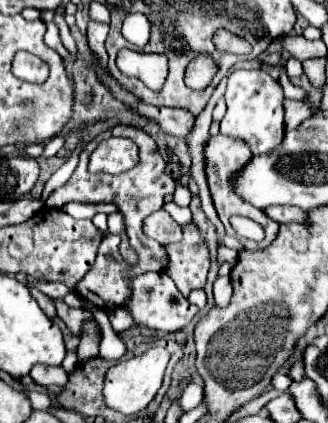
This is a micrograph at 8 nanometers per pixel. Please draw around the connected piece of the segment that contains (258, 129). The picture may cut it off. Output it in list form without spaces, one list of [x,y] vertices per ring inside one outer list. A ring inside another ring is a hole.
[[[234,70],[228,76],[226,86],[226,116],[220,122],[220,132],[224,136],[234,136],[244,140],[254,154],[266,154],[274,150],[284,138],[284,92],[276,78],[266,70]]]

